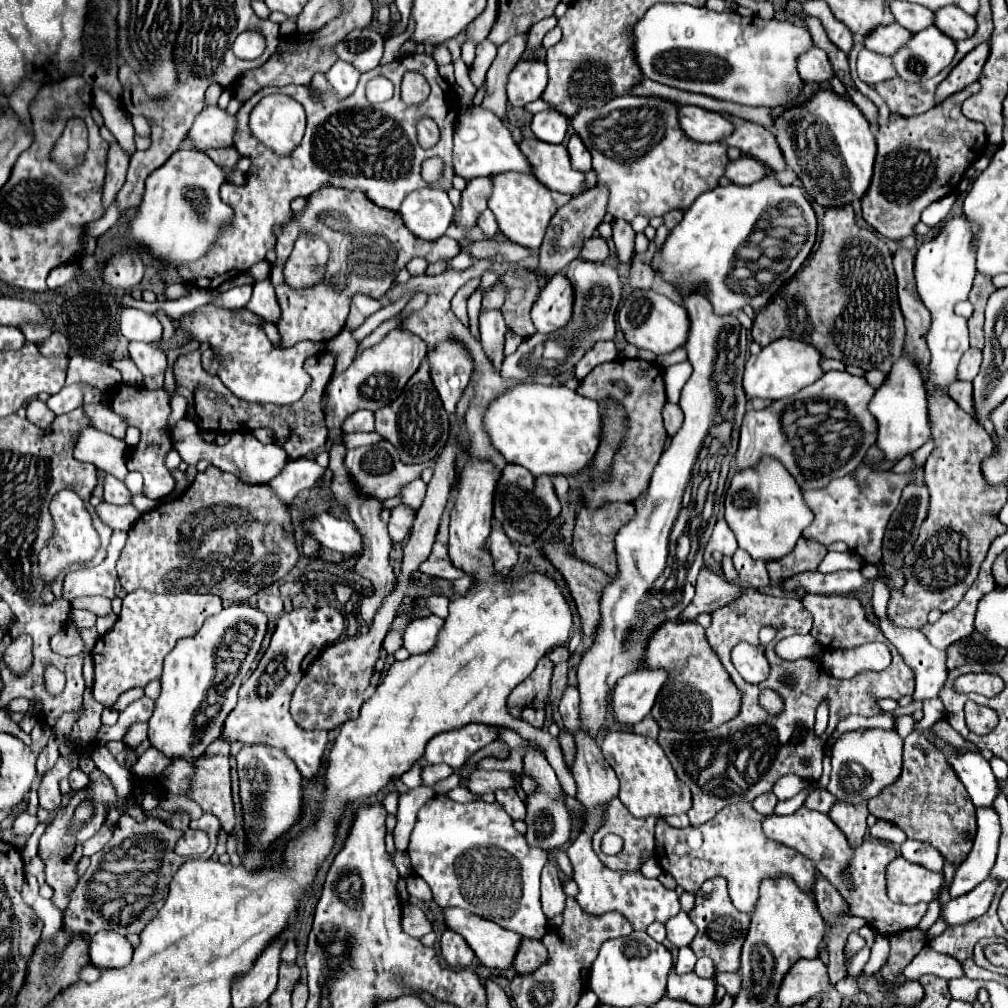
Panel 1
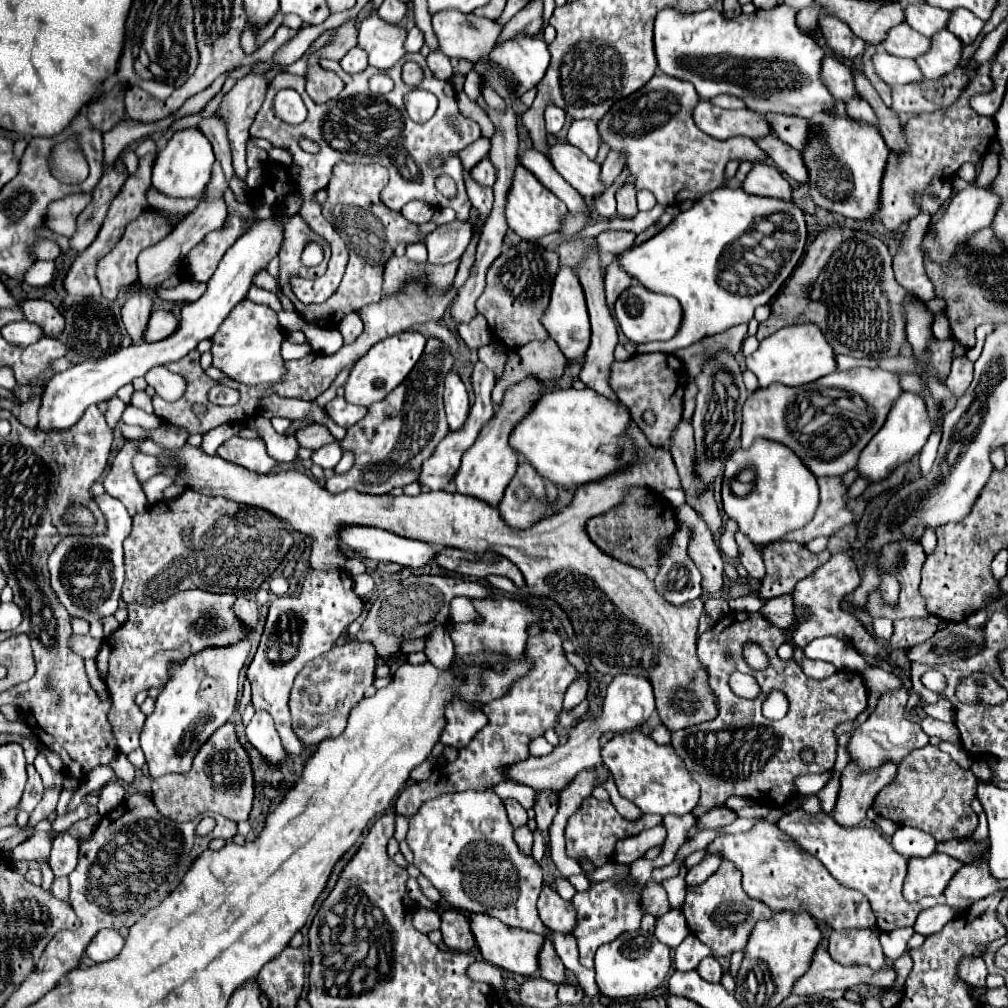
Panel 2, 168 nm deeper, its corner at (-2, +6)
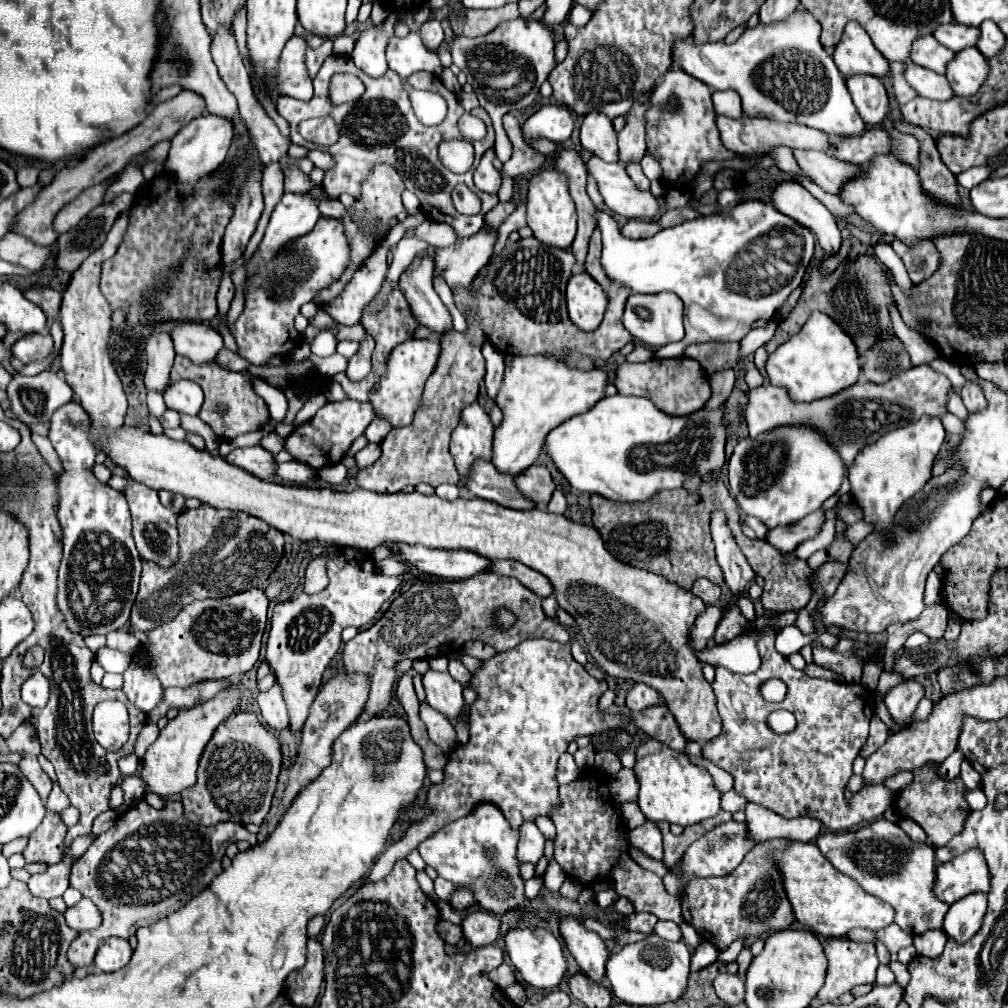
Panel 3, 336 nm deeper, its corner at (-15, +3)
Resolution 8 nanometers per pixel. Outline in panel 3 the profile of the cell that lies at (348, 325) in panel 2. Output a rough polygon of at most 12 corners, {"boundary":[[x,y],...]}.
{"boundary":[[366,334],[350,358],[346,376],[360,382],[370,374],[374,340]]}

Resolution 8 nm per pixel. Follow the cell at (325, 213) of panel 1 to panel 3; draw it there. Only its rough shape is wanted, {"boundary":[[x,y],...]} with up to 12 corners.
{"boundary":[[378,164],[346,208],[344,232],[352,264],[320,292],[318,306],[342,292],[350,276],[404,212],[404,182]]}

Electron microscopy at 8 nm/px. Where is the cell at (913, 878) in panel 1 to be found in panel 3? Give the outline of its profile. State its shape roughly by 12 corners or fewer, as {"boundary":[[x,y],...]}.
{"boundary":[[980,848],[938,866],[936,896],[954,904],[988,894]]}

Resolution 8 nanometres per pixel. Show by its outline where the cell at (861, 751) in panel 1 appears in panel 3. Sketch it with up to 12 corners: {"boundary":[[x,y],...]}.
{"boundary":[[904,680],[884,694],[898,724],[910,724],[924,688]]}

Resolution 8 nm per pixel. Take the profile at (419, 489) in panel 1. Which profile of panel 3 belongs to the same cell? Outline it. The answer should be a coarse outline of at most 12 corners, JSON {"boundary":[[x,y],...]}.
{"boundary":[[440,485],[435,494],[443,499],[460,497],[458,485]]}

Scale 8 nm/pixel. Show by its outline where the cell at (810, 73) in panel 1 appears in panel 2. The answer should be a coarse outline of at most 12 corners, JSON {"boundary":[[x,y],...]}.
{"boundary":[[837,57],[821,61],[821,81],[841,101],[855,97],[851,69]]}

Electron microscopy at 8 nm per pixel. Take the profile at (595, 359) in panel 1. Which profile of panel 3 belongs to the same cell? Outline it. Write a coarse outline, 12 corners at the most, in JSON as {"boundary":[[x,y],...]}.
{"boundary":[[586,272],[568,280],[570,320],[596,330],[608,296]]}

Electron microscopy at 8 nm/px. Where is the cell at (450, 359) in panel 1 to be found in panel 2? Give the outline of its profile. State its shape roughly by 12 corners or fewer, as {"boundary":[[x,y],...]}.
{"boundary":[[457,371],[445,377],[445,411],[451,431],[469,413],[467,389]]}

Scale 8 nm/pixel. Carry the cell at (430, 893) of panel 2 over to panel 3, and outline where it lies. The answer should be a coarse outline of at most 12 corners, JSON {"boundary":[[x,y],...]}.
{"boundary":[[466,888],[452,896],[454,910],[466,910],[476,904],[476,898]]}

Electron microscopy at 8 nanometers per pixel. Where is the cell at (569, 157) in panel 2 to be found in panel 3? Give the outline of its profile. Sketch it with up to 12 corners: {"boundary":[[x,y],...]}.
{"boundary":[[594,156],[586,170],[596,178],[612,212],[652,220],[660,202],[636,188],[624,164]]}

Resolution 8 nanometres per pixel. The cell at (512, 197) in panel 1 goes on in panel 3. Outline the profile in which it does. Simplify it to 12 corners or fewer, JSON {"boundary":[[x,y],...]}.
{"boundary":[[564,172],[530,178],[528,226],[538,240],[570,248],[576,208]]}

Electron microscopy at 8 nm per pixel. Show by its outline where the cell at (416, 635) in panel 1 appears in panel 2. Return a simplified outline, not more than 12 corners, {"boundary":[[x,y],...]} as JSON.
{"boundary":[[445,623],[425,637],[425,655],[439,669],[453,661]]}

